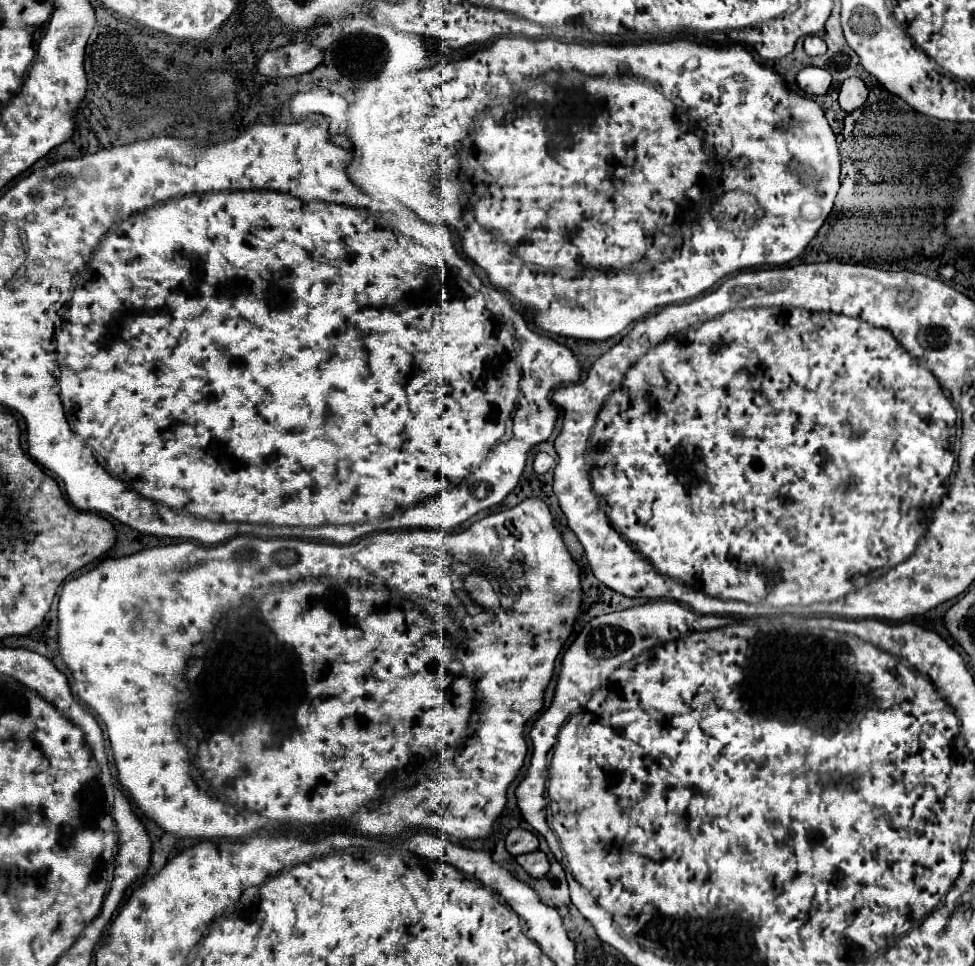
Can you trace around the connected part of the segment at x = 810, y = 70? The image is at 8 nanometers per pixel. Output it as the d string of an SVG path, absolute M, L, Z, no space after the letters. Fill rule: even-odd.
M808 66L798 74L798 86L808 94L808 96L818 96L826 94L832 84L832 76L824 68Z

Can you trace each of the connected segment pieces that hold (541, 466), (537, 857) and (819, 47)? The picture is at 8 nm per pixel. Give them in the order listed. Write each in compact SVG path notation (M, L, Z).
M540 452L540 454L536 454L536 460L534 460L534 470L536 470L538 474L546 474L546 472L552 468L552 464L554 464L552 456L548 456L548 454Z
M540 850L536 852L530 852L530 854L522 854L516 858L516 862L532 876L532 878L542 878L546 876L546 872L550 870L550 862L548 862L548 856Z
M808 36L804 40L804 50L810 56L820 56L820 54L826 52L826 42L822 38L818 38L818 36Z

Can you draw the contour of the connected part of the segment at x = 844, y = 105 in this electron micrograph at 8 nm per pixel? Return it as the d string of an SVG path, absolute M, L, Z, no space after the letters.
M848 78L842 82L840 86L840 96L838 96L838 104L844 112L854 112L856 108L862 108L866 104L868 98L868 88L864 86L864 82L860 78Z

